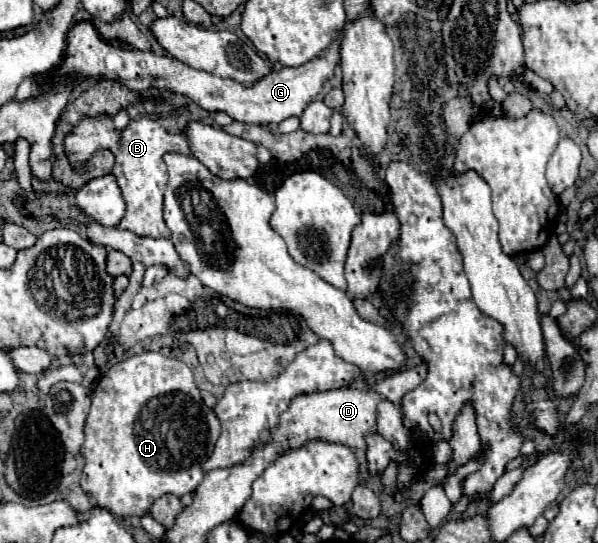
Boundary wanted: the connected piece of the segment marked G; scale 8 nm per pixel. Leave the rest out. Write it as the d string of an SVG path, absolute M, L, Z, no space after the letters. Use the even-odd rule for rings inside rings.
M90 21L76 23L72 31L68 33L68 45L66 45L66 59L62 67L54 73L56 81L64 81L66 77L74 75L78 81L82 77L100 77L100 79L114 79L126 85L134 91L144 91L148 87L160 87L170 89L174 93L182 93L190 97L194 103L204 107L210 113L224 111L234 121L252 123L252 125L268 125L274 127L276 123L284 121L292 115L302 115L306 105L316 97L324 85L334 73L334 67L340 63L340 41L332 43L332 49L320 57L320 61L308 61L308 65L300 67L284 67L280 71L270 71L262 79L254 81L252 85L242 85L234 79L222 79L218 75L212 75L208 71L194 69L186 63L180 63L170 57L154 55L152 51L138 51L138 49L120 49L106 41L102 41Z

